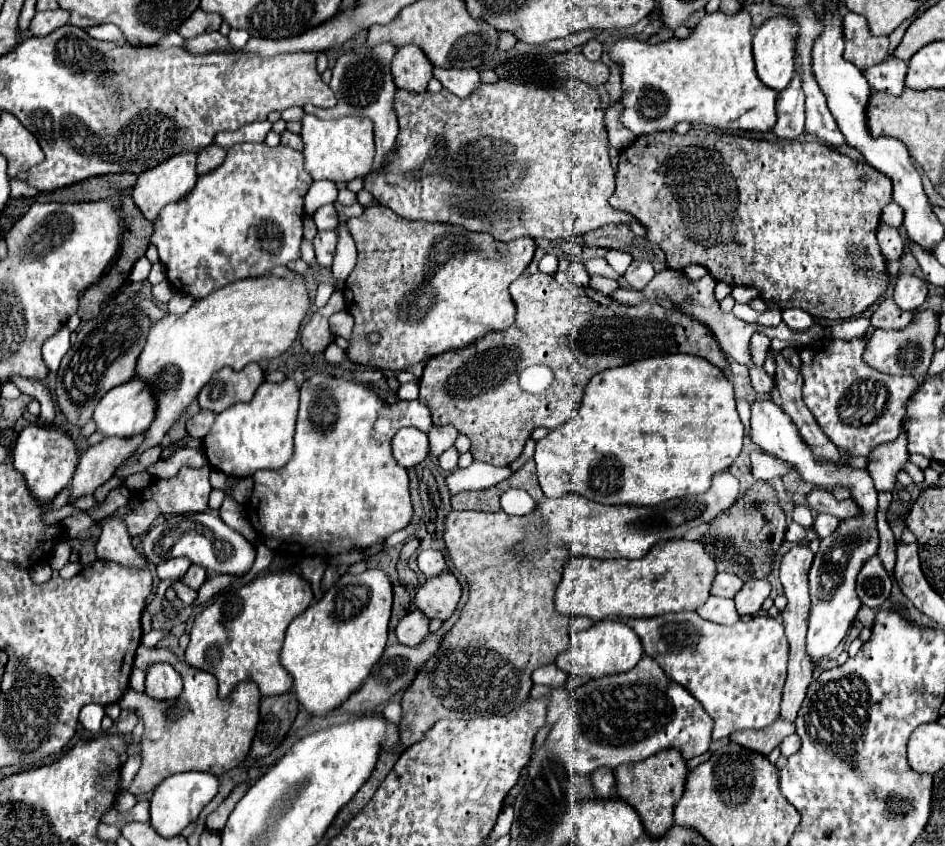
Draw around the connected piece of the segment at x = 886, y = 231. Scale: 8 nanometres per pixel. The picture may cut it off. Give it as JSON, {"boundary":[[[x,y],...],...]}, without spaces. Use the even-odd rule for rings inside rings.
{"boundary":[[[879,225],[877,229],[877,241],[879,241],[879,247],[881,247],[881,253],[887,261],[895,261],[895,259],[901,259],[903,255],[903,237],[901,233],[895,229],[895,227],[889,227],[889,225]]]}

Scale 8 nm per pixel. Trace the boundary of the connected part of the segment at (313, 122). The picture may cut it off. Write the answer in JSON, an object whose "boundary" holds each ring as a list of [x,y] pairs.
{"boundary":[[[303,115],[301,119],[301,137],[305,143],[305,169],[311,173],[315,181],[327,179],[333,183],[347,183],[355,177],[365,177],[373,165],[373,123],[367,117],[341,117],[323,121],[315,115]]]}

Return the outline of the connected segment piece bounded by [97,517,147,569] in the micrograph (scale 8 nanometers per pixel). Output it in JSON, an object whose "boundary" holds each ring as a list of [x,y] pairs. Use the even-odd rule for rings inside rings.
{"boundary":[[[111,517],[111,523],[103,525],[101,537],[97,541],[97,557],[125,565],[127,569],[147,567],[147,559],[135,551],[131,535],[125,529],[125,523],[117,517]]]}

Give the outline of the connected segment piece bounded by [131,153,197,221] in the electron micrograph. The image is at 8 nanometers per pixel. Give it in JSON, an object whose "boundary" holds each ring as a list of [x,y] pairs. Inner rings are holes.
{"boundary":[[[179,153],[177,157],[169,157],[169,161],[163,161],[161,165],[155,165],[153,169],[149,169],[145,173],[139,173],[131,197],[133,197],[135,205],[141,209],[141,213],[145,215],[145,219],[155,221],[159,211],[169,201],[177,201],[177,199],[185,197],[195,187],[195,181],[197,181],[195,163],[197,163],[197,155],[195,153]]]}

